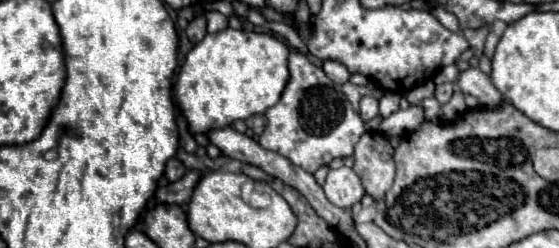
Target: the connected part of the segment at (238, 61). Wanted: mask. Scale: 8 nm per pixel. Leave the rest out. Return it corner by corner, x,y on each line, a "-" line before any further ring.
234,28
206,34
204,40
188,52
174,84
174,98
188,122
190,134
208,134
210,130
232,126
236,120
246,120
252,114
264,114
270,106
274,106
288,82
288,54
290,48
286,46
286,42
268,34
244,32

